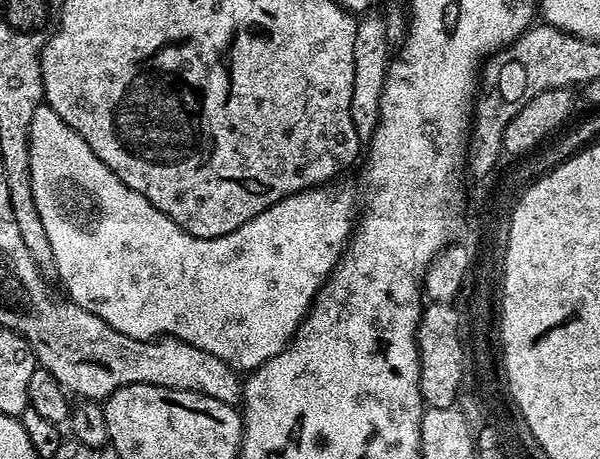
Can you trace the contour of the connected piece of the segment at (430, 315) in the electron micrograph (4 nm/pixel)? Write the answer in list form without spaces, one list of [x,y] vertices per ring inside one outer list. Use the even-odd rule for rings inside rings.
[[[427,303],[422,310],[422,321],[418,323],[418,352],[420,357],[420,390],[422,402],[426,408],[453,408],[457,401],[454,392],[455,384],[459,384],[459,365],[464,359],[462,355],[462,334],[458,324],[458,312],[453,303]]]

